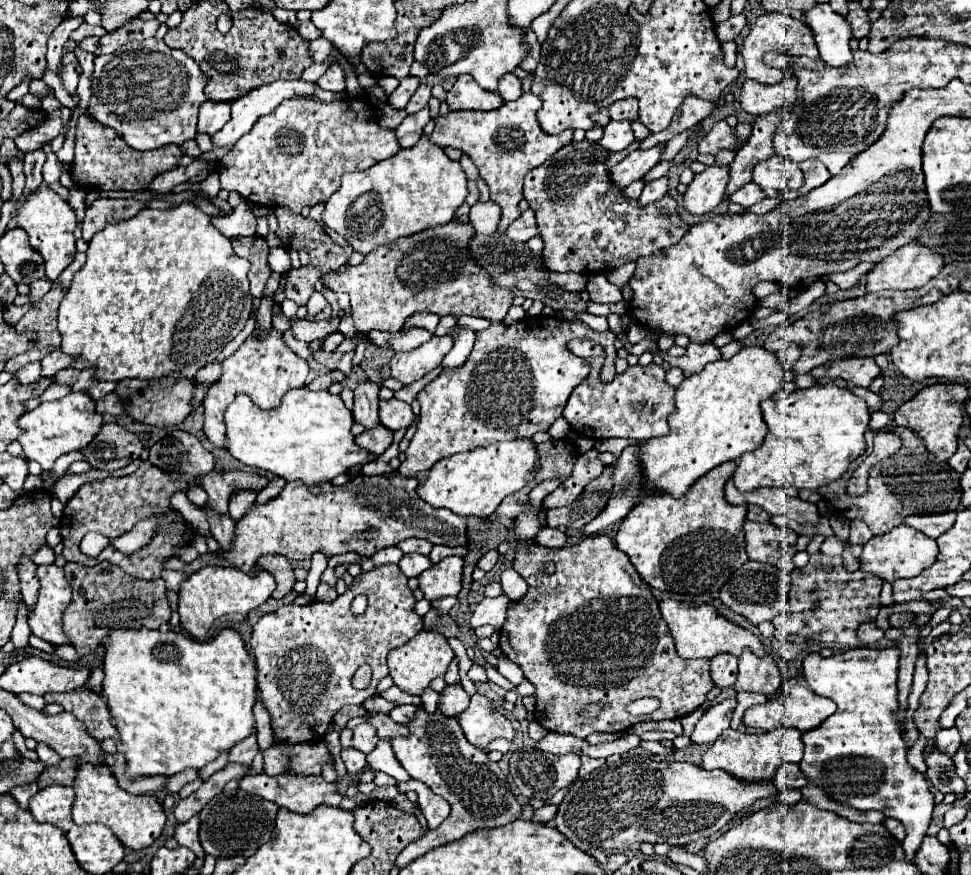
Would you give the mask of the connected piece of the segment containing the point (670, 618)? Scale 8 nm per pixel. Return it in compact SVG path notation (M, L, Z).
M668 599L668 601L660 603L660 611L662 611L664 621L670 627L670 633L674 637L674 641L676 641L676 651L684 659L712 659L712 657L716 657L720 653L730 653L734 657L740 657L740 653L746 647L758 657L766 655L760 639L752 631L742 629L742 627L726 621L722 615L718 615L714 611L712 605L702 603L698 607L692 607L692 605Z

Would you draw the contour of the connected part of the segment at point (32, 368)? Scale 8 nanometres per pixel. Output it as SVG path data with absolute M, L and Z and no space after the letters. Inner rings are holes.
M28 363L28 365L24 365L24 367L16 373L16 379L18 379L22 385L34 383L34 379L38 379L38 377L40 377L40 367L38 367L38 363Z

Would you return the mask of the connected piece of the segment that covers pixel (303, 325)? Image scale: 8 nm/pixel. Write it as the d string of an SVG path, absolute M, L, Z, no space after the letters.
M334 317L334 319L326 319L326 321L320 321L320 319L314 319L314 321L308 321L308 319L292 319L292 331L294 331L294 337L296 339L302 339L302 341L316 341L316 339L322 339L334 331L338 331L338 325L340 325L340 319Z

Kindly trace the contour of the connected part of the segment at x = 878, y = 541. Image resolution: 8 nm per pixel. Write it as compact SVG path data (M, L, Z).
M898 525L894 531L886 533L886 535L876 535L874 539L870 539L864 545L860 563L862 563L862 571L894 583L896 579L920 575L926 567L930 567L936 561L936 555L938 555L938 545L934 539L926 537L924 533L920 533L908 525Z

